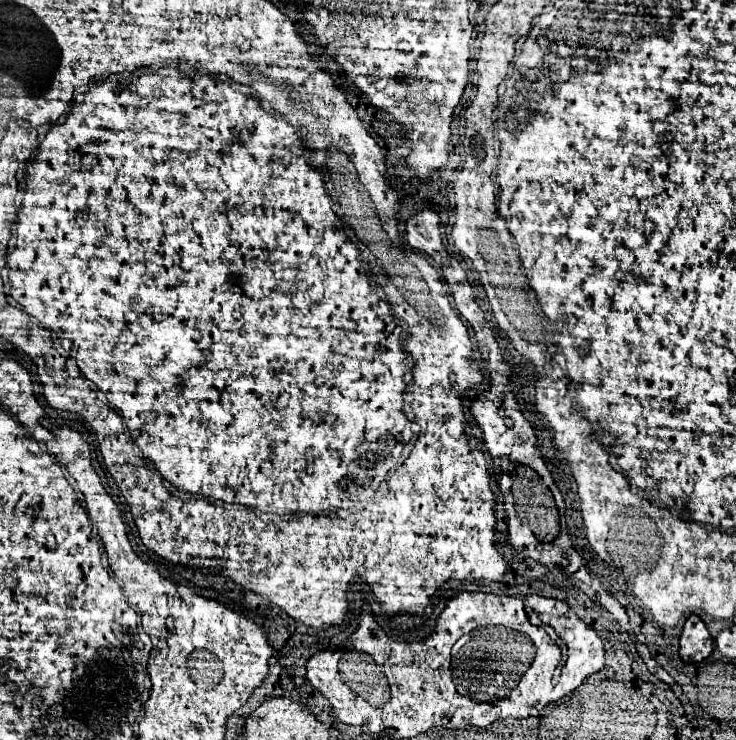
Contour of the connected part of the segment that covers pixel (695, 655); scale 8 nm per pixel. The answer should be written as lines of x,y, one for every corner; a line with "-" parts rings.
691,614
685,620
685,626
683,626
683,632
679,638
681,660
683,662
701,662
713,652
713,648
715,646
713,646
709,632
707,632
705,622
699,616

